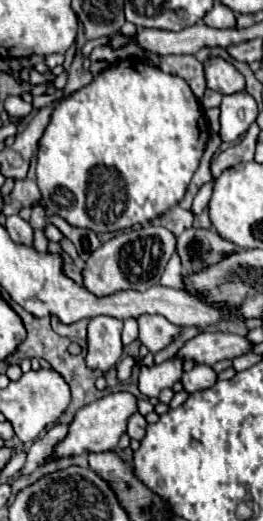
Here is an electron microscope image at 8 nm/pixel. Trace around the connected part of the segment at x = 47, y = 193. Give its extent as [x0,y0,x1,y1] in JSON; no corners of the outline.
[36,58,210,232]

